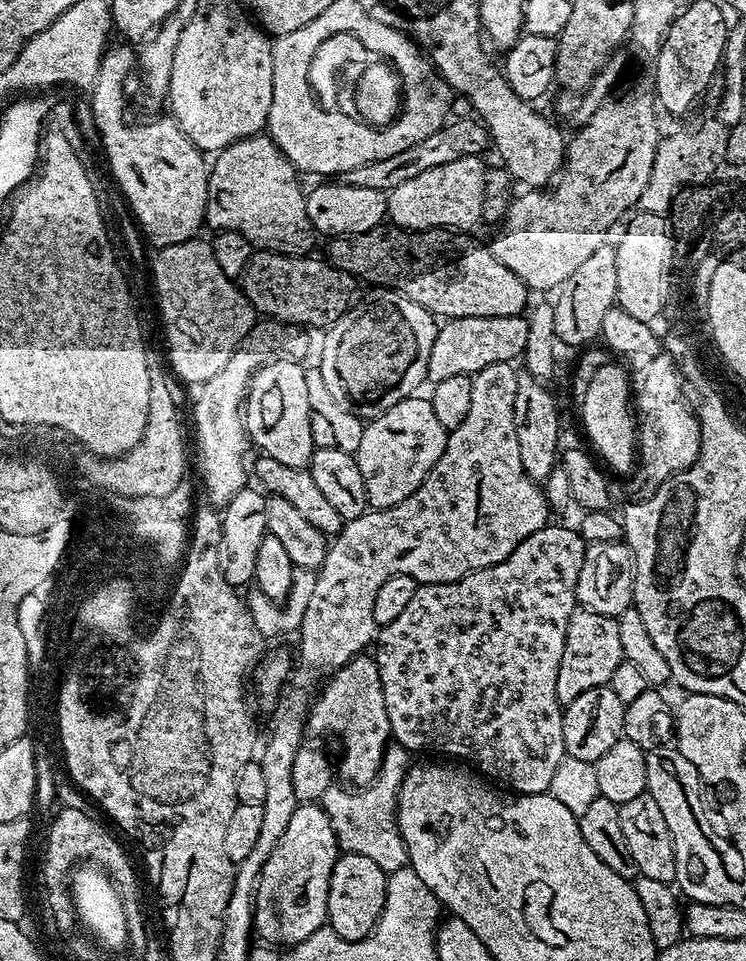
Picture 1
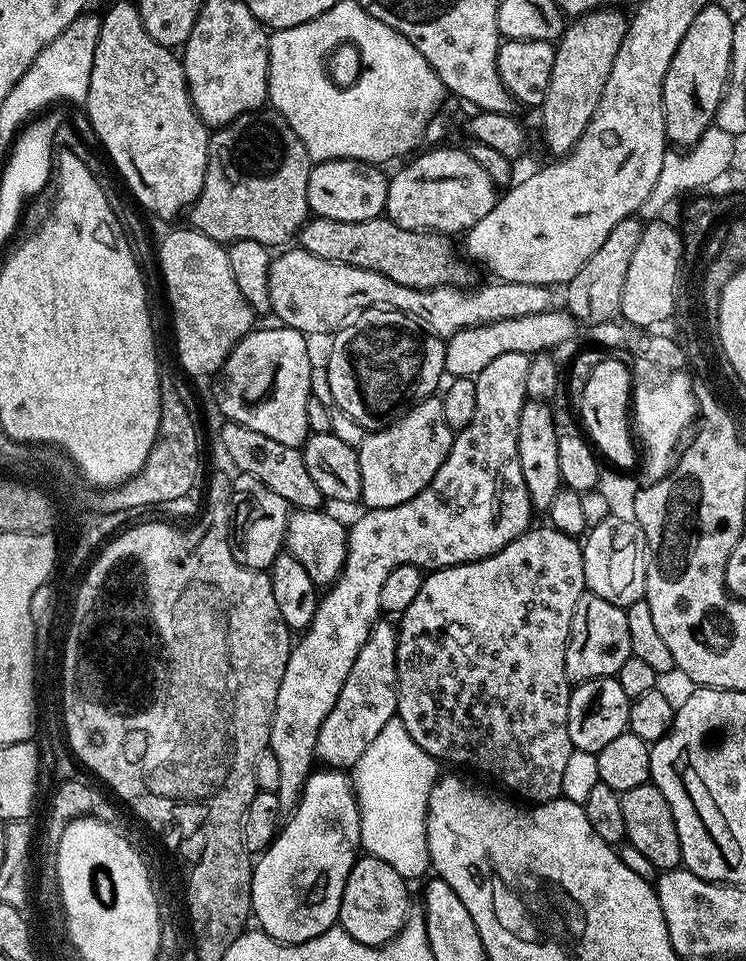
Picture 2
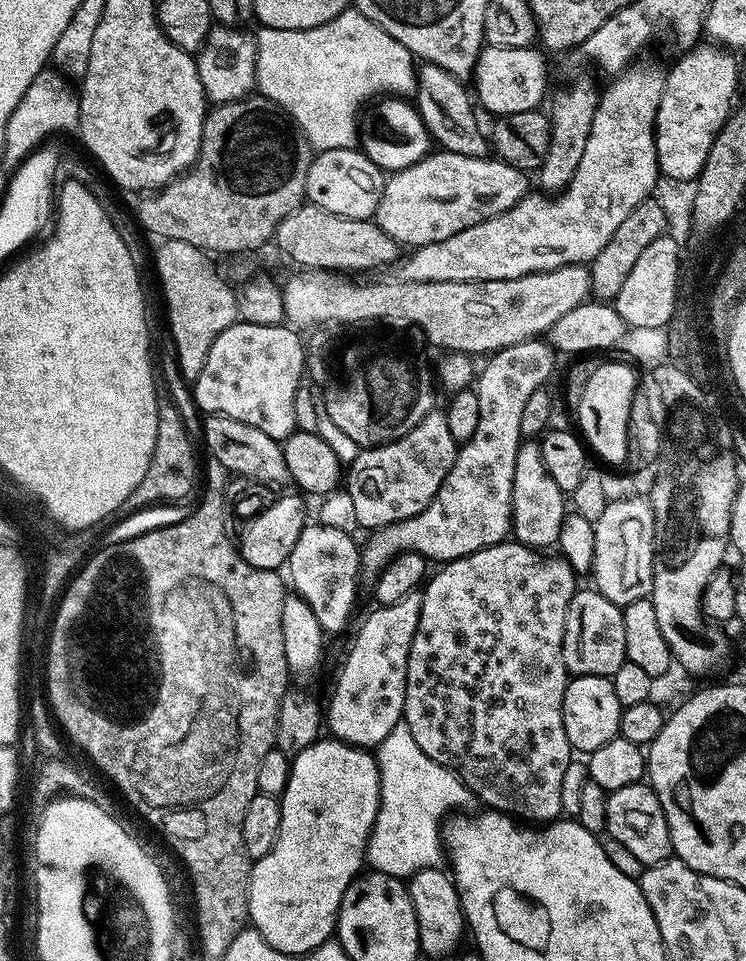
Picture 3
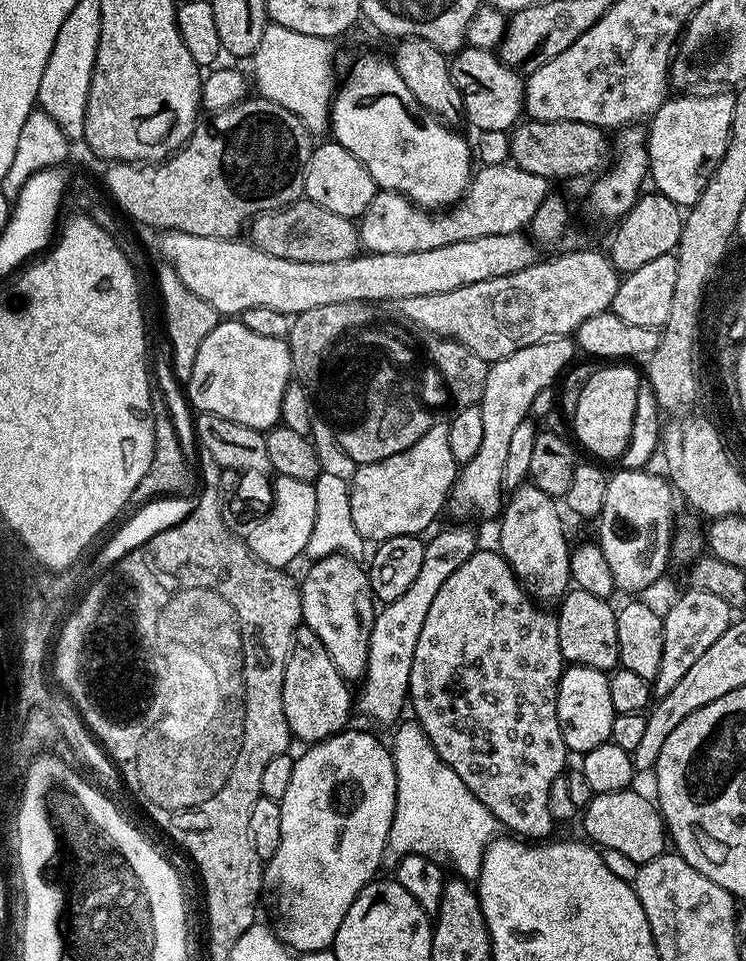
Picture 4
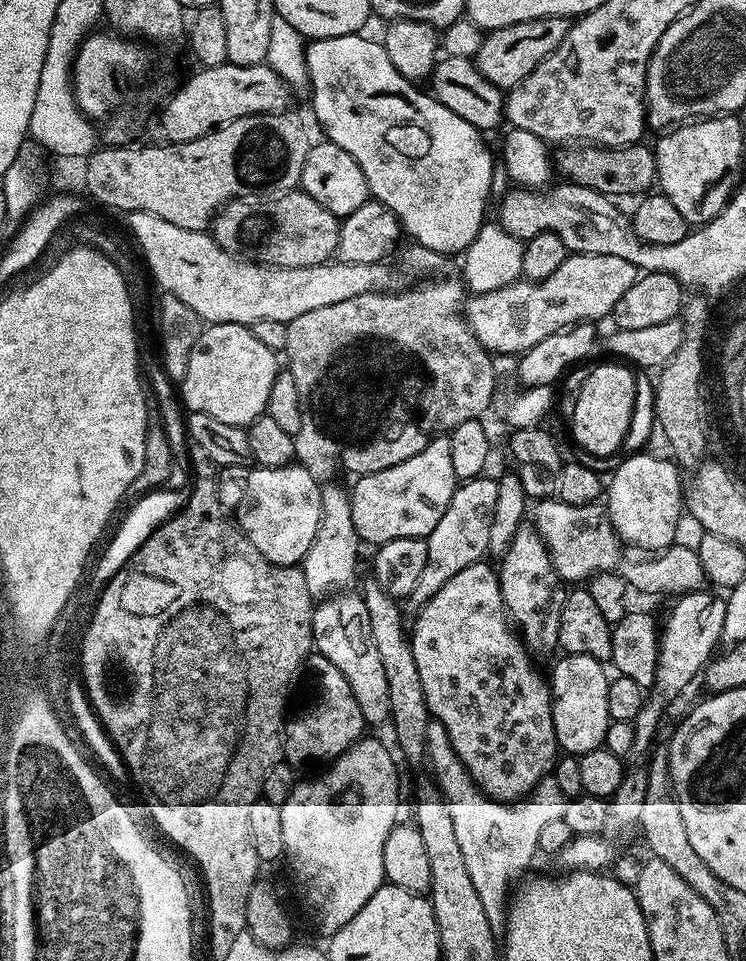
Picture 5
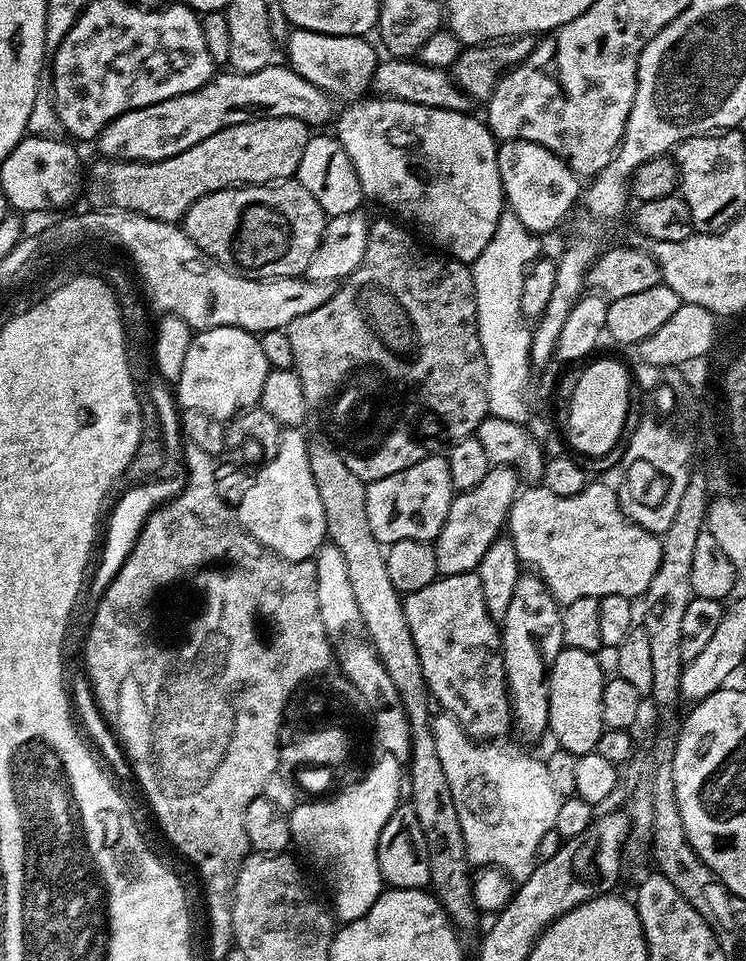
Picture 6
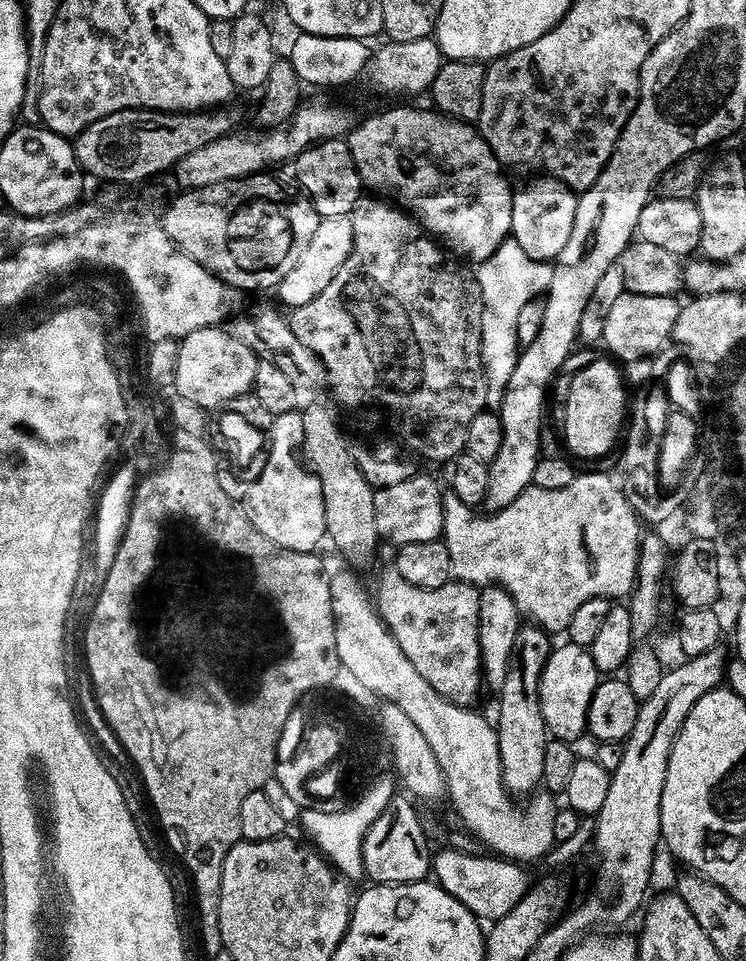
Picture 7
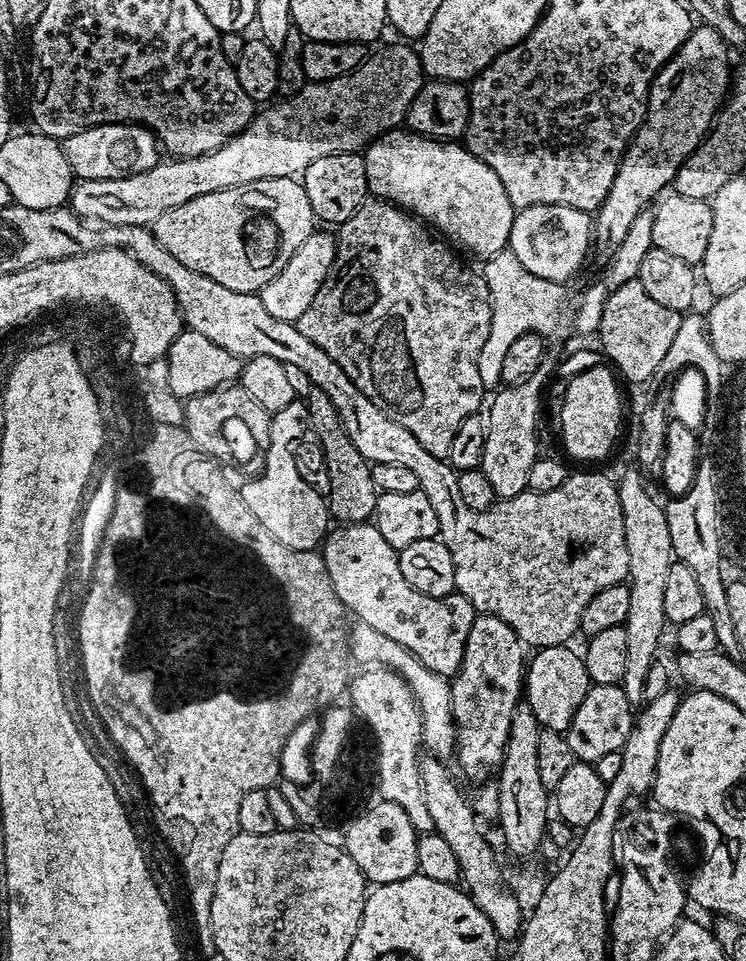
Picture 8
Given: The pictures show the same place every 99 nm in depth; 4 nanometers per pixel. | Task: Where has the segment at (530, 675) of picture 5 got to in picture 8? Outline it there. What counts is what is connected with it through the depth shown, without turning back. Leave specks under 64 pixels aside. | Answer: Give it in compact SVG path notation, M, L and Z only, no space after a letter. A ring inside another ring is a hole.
M348 522L336 527L325 535L322 541L322 555L326 562L326 570L330 574L330 582L338 598L344 603L345 609L351 615L353 612L359 623L374 626L378 634L386 634L386 638L406 646L406 650L410 650L410 654L414 654L414 658L418 658L422 666L434 670L434 674L442 674L449 678L455 676L462 666L466 650L466 634L470 634L470 626L474 626L474 618L478 614L473 604L459 594L442 598L430 598L426 594L418 594L418 590L414 590L410 582L402 578L397 549L392 548L390 542L386 542L386 538L382 538L375 523Z

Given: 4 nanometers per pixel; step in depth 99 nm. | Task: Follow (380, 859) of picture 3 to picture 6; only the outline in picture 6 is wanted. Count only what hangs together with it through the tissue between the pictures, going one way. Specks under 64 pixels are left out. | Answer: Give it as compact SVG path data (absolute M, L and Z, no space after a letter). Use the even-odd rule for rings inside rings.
M447 714L433 715L432 733L438 746L442 770L450 782L450 792L462 825L469 863L476 868L500 869L518 884L525 881L538 862L536 854L544 836L555 829L557 822L557 818L552 816L552 792L556 789L543 759L536 760L522 752L508 753L500 742L477 742L467 736L460 723ZM532 776L540 776L540 796L536 796L536 800L532 800Z

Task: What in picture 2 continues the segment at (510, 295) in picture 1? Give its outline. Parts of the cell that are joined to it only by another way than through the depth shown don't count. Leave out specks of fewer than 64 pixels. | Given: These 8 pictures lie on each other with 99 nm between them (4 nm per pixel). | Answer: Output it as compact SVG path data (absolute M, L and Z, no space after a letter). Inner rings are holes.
M312 216L298 233L299 247L314 258L342 262L362 270L386 274L386 278L411 288L466 288L477 283L477 269L456 257L456 248L447 235L439 232L415 232L398 226L387 218L366 222L334 222L334 218ZM464 263L464 264L463 264ZM472 268L473 269L472 269Z

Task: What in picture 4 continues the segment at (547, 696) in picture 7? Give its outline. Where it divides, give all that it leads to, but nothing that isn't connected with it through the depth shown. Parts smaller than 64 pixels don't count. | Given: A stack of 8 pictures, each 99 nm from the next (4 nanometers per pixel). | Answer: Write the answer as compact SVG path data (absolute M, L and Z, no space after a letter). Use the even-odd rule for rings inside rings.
M581 664L565 667L558 686L556 717L569 753L583 754L610 741L610 726L614 726L616 711L610 702L609 673L599 672Z

